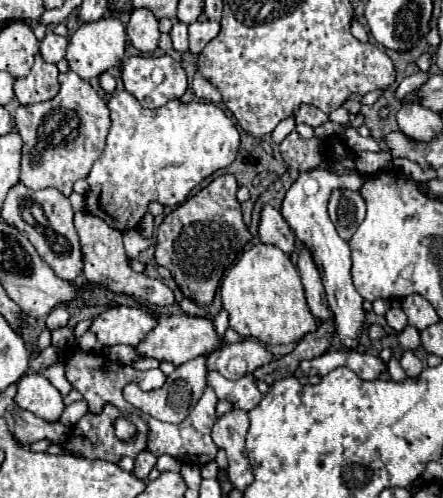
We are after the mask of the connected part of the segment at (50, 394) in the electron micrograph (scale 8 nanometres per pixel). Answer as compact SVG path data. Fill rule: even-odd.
M26 374L18 380L16 392L16 406L28 410L48 422L58 422L64 412L62 394L46 380L42 374Z

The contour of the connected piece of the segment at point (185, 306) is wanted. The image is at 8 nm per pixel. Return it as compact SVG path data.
M182 298L178 304L180 304L182 312L186 312L186 314L190 314L190 316L206 316L204 310L202 310L196 302L192 302L192 300L188 300L188 298Z

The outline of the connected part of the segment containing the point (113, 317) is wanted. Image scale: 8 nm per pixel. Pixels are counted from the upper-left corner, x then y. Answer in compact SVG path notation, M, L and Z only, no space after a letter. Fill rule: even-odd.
M114 306L92 318L90 332L96 334L102 346L130 344L136 346L156 326L156 318L140 308Z

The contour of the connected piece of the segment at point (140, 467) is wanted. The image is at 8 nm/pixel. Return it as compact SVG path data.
M144 450L144 452L140 452L140 456L136 456L132 474L134 474L138 480L146 480L148 474L150 474L150 470L152 470L154 466L156 466L156 456L154 456L152 452Z

